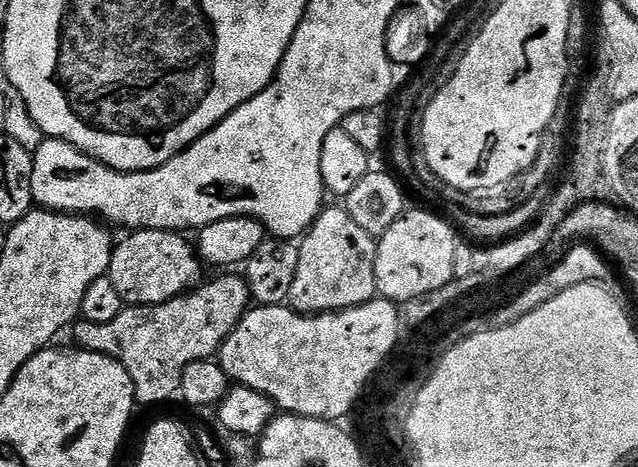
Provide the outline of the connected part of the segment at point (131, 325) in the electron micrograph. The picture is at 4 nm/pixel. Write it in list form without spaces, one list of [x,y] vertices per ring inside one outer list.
[[[231,273],[220,275],[223,276],[213,280],[212,283],[204,282],[192,290],[184,291],[183,294],[152,307],[124,306],[123,311],[117,313],[117,317],[113,317],[113,321],[107,322],[106,325],[86,321],[76,322],[73,327],[74,342],[84,351],[99,351],[117,360],[133,381],[136,404],[163,403],[166,399],[176,398],[185,369],[193,365],[193,361],[215,359],[219,353],[219,346],[227,340],[229,333],[233,333],[241,316],[248,310],[249,295],[244,290],[244,280],[234,279],[231,276],[234,274]]]

